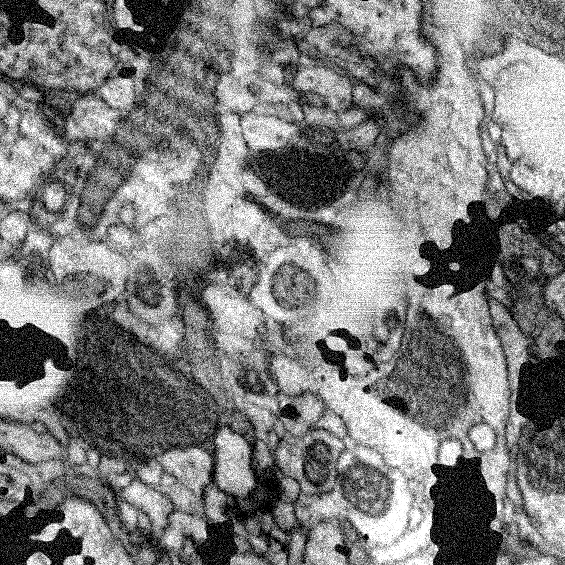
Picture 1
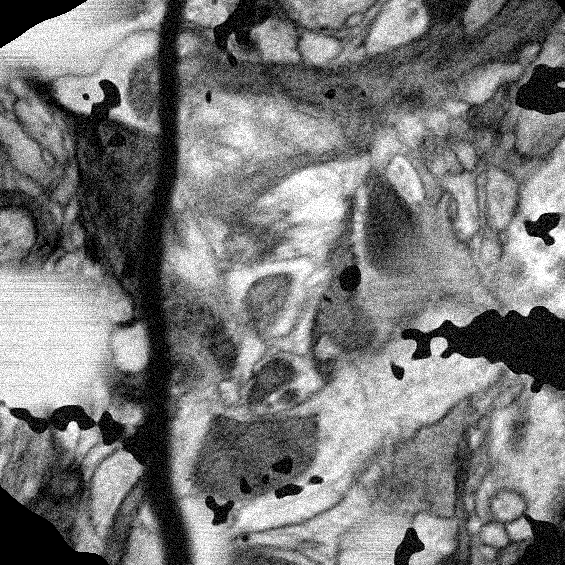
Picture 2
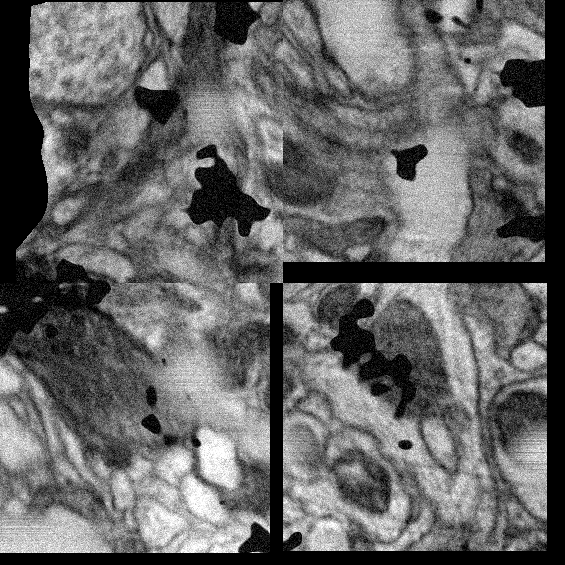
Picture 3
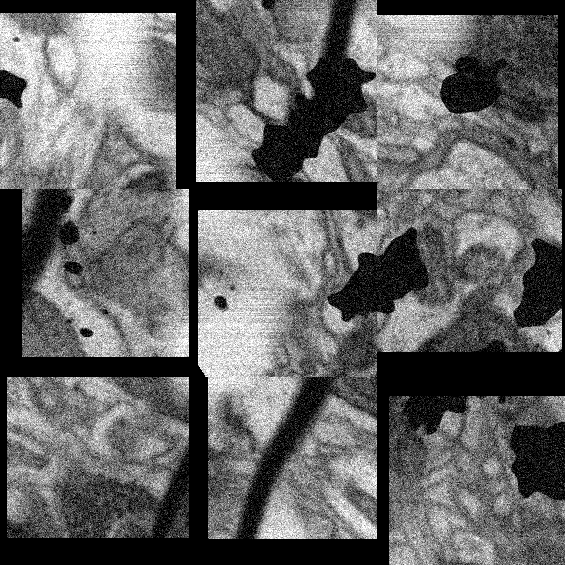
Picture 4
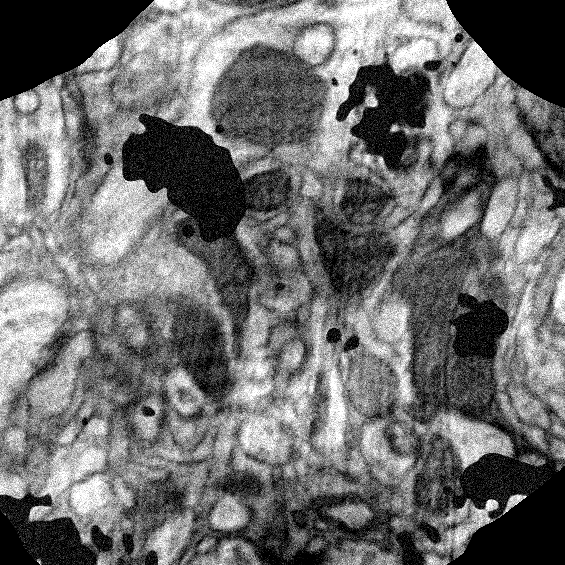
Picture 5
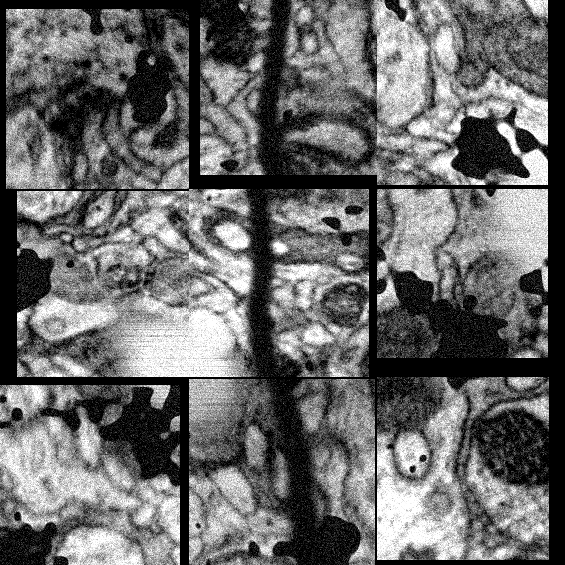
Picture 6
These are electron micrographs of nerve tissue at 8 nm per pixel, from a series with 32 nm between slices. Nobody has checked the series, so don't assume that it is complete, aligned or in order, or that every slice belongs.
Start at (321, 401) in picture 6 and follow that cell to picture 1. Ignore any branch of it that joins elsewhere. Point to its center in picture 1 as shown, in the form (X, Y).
(329, 422)

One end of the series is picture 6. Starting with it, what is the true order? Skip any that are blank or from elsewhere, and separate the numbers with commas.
6, 5, 4, 3, 2, 1

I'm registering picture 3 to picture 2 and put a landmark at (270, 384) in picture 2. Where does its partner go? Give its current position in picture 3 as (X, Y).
(340, 309)

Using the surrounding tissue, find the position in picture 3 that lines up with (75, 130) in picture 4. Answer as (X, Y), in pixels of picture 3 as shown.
(473, 496)

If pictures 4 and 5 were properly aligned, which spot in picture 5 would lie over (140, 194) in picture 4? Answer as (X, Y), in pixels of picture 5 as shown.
(97, 127)

